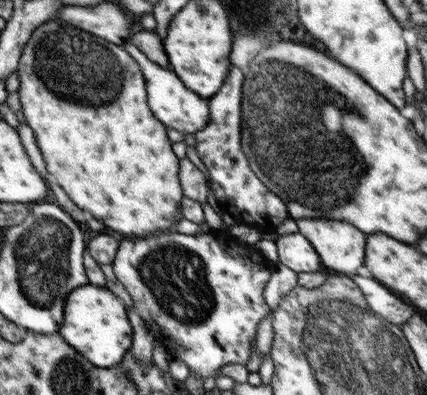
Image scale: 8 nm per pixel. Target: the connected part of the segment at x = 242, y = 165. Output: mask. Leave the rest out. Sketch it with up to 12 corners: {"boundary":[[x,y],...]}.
{"boundary":[[243,73],[206,99],[195,134],[224,213],[258,232],[289,219],[241,143]]}

